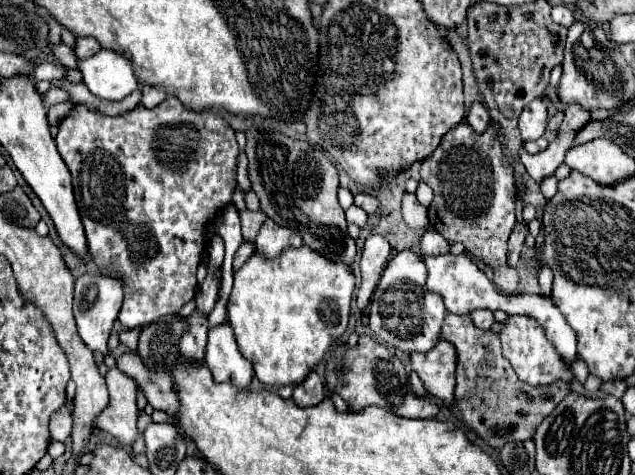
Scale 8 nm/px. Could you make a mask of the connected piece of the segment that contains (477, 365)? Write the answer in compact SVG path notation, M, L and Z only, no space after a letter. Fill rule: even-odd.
M448 313L440 329L440 337L456 347L456 403L464 421L490 445L504 447L510 441L526 441L536 433L536 425L548 417L554 407L568 395L568 383L558 381L544 387L530 387L522 383L510 363L502 357L496 333L474 327L468 315Z

